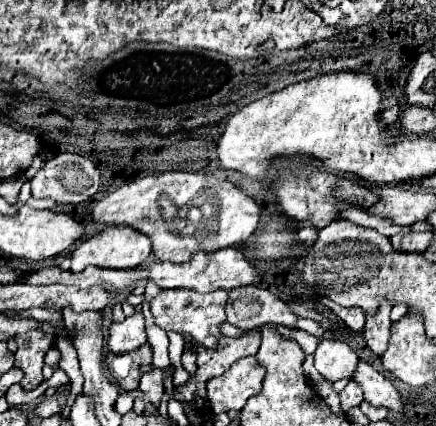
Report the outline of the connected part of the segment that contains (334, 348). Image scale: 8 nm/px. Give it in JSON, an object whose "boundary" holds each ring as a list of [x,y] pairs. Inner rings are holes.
{"boundary":[[[323,340],[315,350],[315,368],[331,382],[349,378],[357,362],[357,354],[349,348],[349,344],[341,340]]]}

